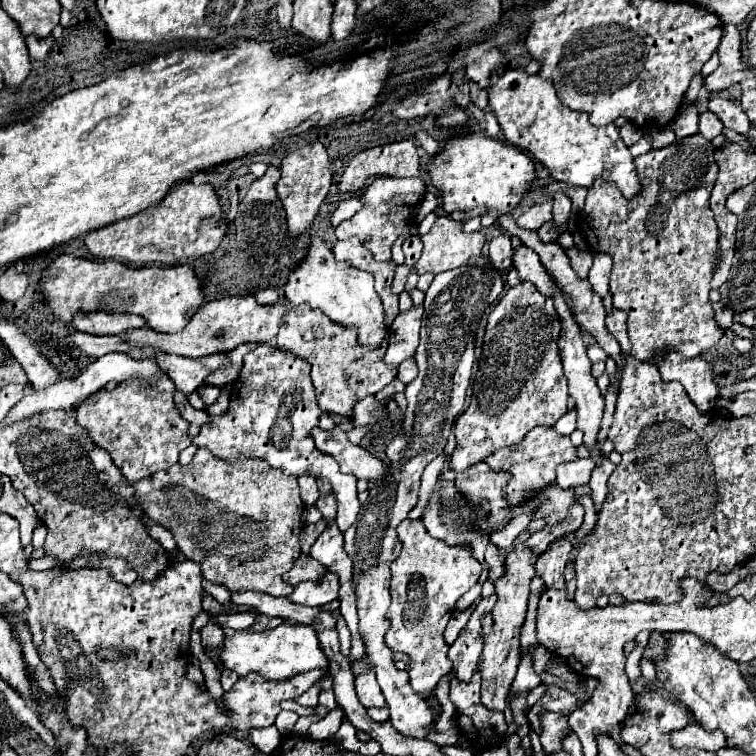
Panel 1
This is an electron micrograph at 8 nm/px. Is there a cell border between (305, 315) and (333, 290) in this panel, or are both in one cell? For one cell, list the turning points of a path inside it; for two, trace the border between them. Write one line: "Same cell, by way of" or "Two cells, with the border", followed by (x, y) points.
Two cells, with the border (290, 307), (307, 303), (312, 308), (319, 309), (337, 325), (342, 325), (344, 328), (355, 328), (357, 330), (358, 342)

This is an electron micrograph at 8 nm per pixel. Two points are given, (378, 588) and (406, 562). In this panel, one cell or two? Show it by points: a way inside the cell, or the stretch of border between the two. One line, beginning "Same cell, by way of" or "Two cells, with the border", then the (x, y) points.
Two cells, with the border (388, 614), (389, 607), (391, 606), (390, 582), (392, 575), (390, 566), (399, 557), (402, 549), (402, 541), (399, 536)

